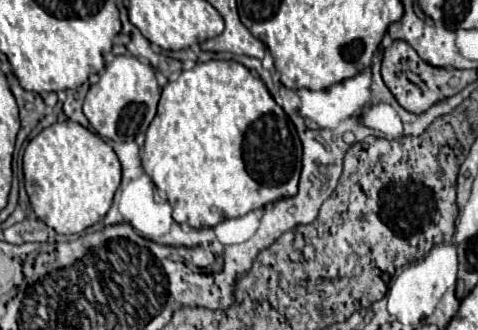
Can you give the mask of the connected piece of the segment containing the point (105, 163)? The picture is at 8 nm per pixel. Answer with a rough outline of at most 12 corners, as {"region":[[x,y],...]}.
{"region":[[75,121],[23,153],[35,215],[81,233],[111,207],[121,163]]}

